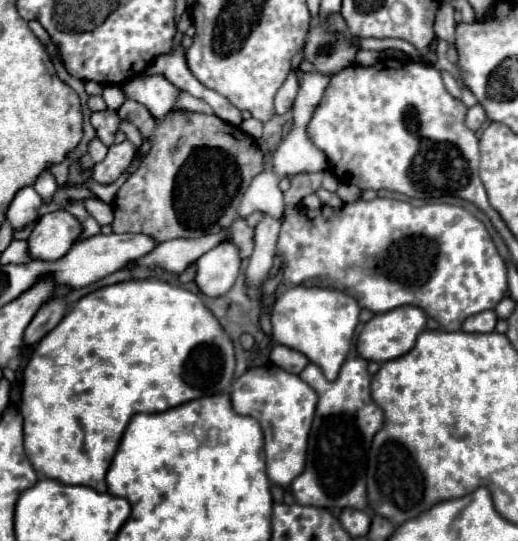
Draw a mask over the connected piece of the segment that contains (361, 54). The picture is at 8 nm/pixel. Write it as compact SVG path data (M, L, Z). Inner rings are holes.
M358 51L358 55L356 55L356 63L358 65L374 65L376 61L380 59L380 53L378 51Z

